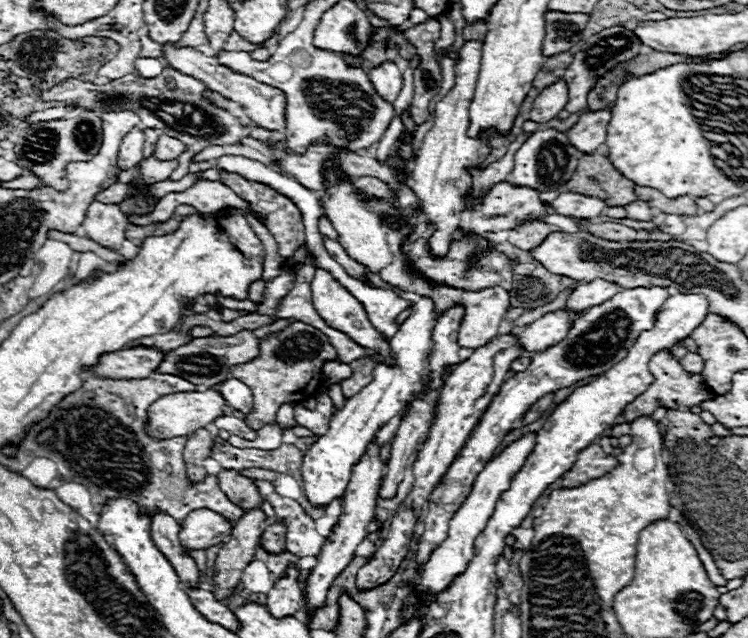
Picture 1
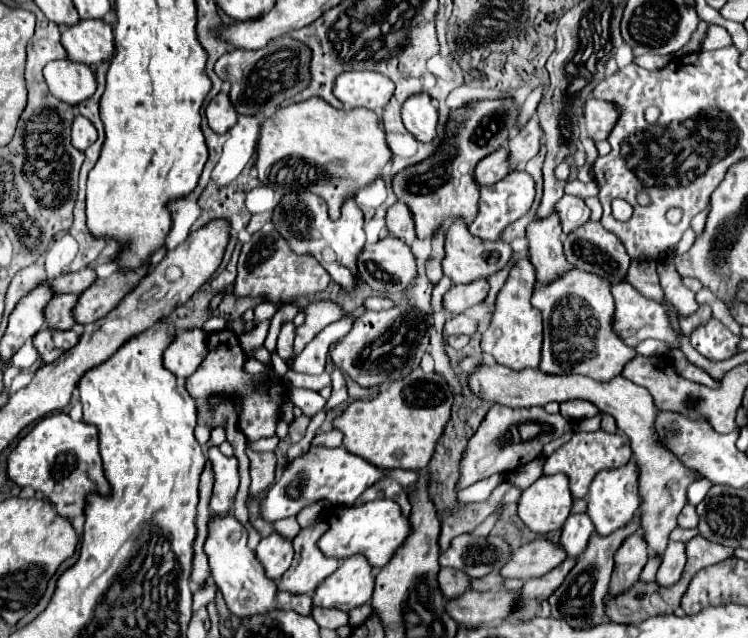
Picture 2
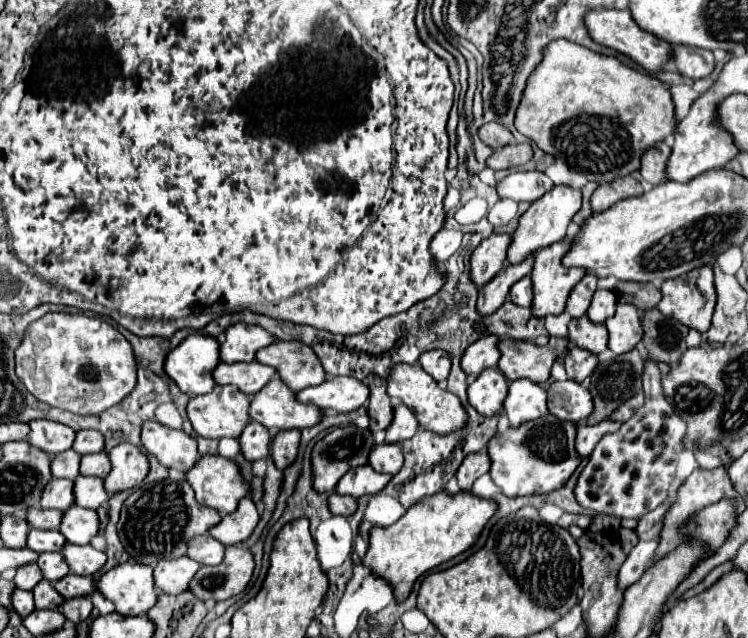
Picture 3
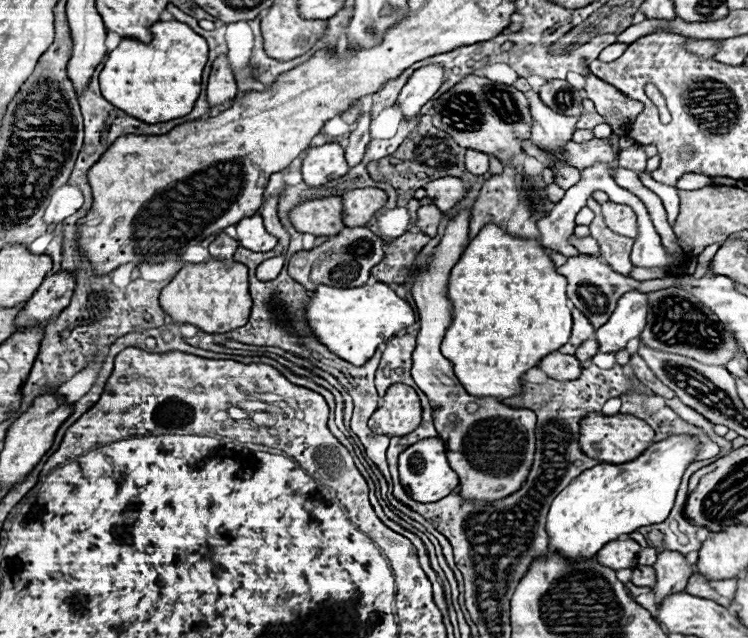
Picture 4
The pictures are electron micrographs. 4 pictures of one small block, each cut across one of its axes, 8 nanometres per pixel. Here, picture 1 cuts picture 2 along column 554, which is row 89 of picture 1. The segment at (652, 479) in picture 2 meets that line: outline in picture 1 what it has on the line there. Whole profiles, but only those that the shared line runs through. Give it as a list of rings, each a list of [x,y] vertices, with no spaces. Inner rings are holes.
[[[384,62],[372,68],[368,74],[374,90],[378,90],[378,94],[386,98],[386,102],[394,102],[398,98],[402,90],[402,72],[394,62]]]

